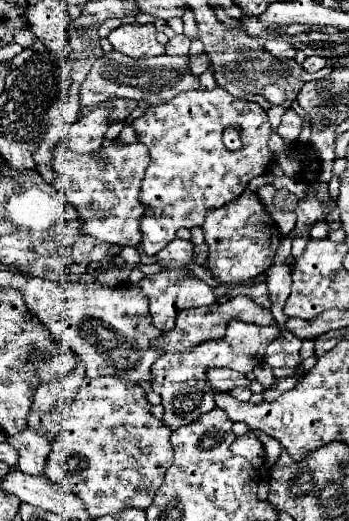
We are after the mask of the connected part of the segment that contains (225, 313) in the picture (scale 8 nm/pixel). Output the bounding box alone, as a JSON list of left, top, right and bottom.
[152,296,276,354]

